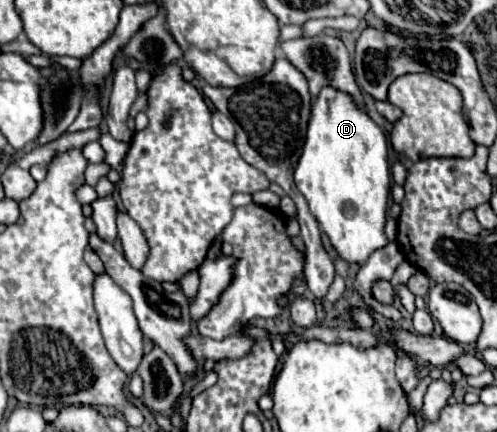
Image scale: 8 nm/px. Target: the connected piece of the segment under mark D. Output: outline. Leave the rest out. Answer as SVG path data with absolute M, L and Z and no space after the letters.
M322 87L312 101L306 143L294 171L294 183L342 259L362 265L370 253L388 245L384 235L390 194L386 135L348 93Z

